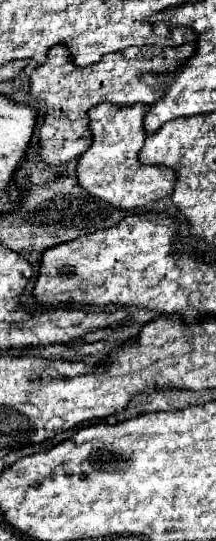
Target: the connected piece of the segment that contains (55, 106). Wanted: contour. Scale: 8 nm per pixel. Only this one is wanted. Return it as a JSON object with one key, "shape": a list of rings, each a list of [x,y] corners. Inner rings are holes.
{"shape":[[[186,42],[174,48],[158,48],[158,46],[142,46],[142,48],[126,48],[124,52],[106,54],[100,62],[90,64],[86,68],[72,68],[72,60],[68,60],[68,52],[64,46],[56,46],[50,50],[52,56],[46,64],[36,66],[30,76],[30,96],[46,108],[46,116],[40,128],[38,140],[38,156],[48,166],[66,164],[78,158],[90,144],[90,130],[88,130],[88,110],[102,102],[112,104],[152,104],[158,100],[160,94],[154,88],[144,88],[136,80],[144,72],[164,72],[164,68],[176,68],[192,46]]]}

